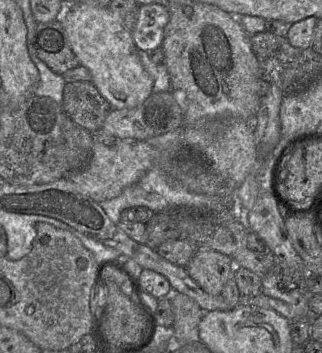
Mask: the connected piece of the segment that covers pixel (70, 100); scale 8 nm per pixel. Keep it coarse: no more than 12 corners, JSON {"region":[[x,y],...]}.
{"region":[[91,81],[66,83],[62,107],[93,134],[112,110]]}

